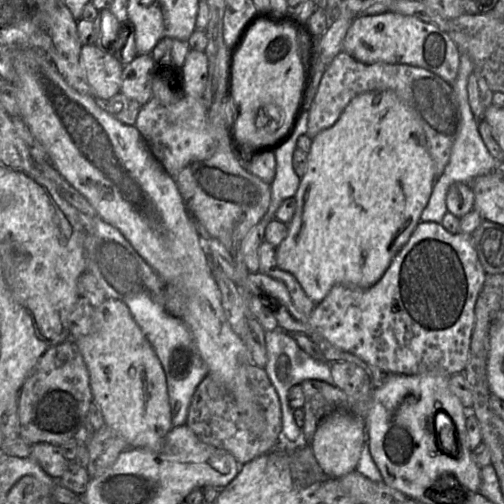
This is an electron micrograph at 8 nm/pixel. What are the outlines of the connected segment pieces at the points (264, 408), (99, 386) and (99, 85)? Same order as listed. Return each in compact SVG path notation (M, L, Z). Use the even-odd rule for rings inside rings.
M251 363L246 376L253 400L235 400L217 375L208 373L193 394L186 422L202 442L228 451L240 465L283 443L280 401L265 369Z
M106 299L95 307L91 332L72 340L87 366L92 399L100 407L106 426L120 433L131 448L160 451L173 428L167 380L128 306L117 299Z
M96 44L83 45L80 60L93 97L107 101L120 92L124 65L111 52Z

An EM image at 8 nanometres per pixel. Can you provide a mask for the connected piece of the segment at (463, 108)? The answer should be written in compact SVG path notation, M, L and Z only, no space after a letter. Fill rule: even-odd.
M460 54L460 66L455 81L451 84L456 95L460 110L460 129L454 141L449 162L442 175L436 179L429 202L421 214L421 221L441 223L444 215L448 212L446 195L449 187L456 182L471 184L472 181L481 175L495 170L498 167L497 160L491 155L485 146L478 130L479 120L471 110L468 98L468 79L474 71L474 64L466 54Z

